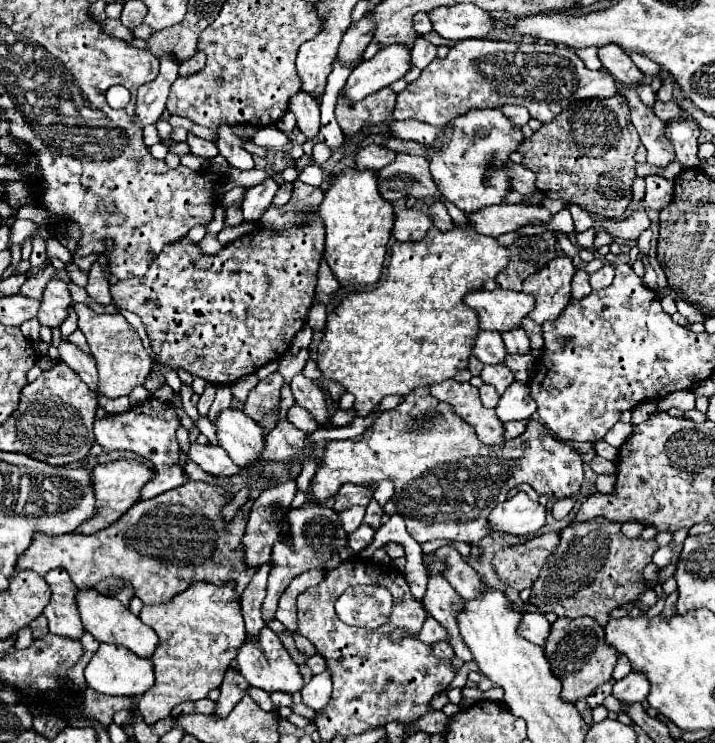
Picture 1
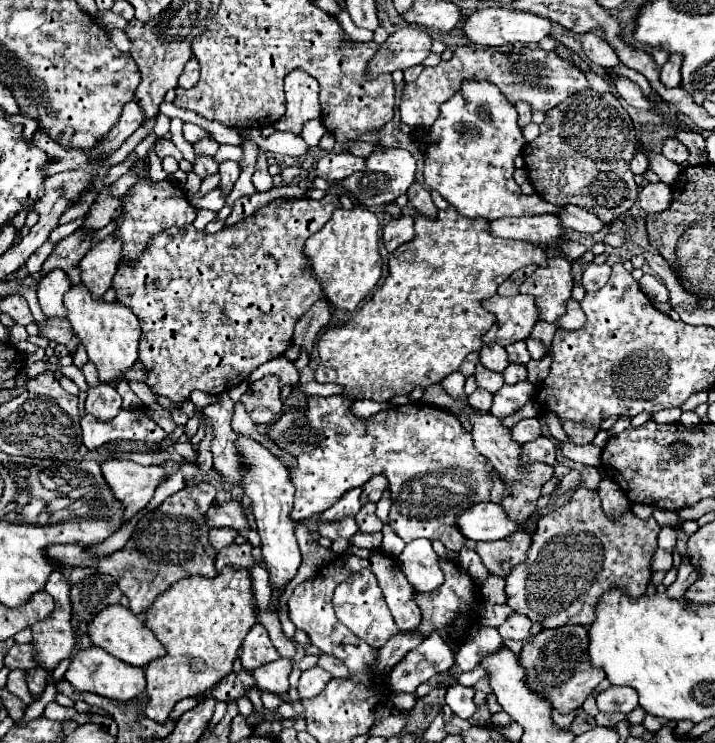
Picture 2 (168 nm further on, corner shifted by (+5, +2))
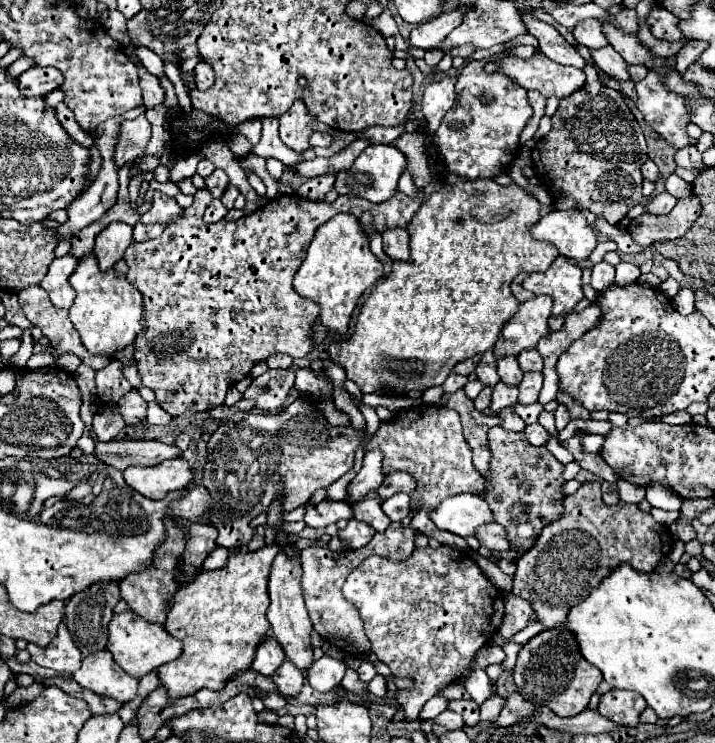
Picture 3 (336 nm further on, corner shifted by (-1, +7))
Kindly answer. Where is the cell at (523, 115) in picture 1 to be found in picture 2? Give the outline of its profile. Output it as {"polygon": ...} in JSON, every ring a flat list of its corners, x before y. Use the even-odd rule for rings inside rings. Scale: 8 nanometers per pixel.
{"polygon":[[517,101,515,103,517,113,519,113,519,127,525,127,531,123,531,105,527,101]]}

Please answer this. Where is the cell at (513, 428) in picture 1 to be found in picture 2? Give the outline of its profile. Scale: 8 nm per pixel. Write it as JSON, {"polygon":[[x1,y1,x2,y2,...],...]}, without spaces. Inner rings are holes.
{"polygon":[[533,417,533,419,521,419,513,429,511,429,511,435,517,443,529,443,529,441,535,441,539,435,541,435,541,425,539,425,539,419]]}

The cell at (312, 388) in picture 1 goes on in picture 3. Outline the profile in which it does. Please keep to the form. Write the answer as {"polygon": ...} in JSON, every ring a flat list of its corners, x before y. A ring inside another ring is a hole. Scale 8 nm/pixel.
{"polygon":[[275,354,267,360,269,368,291,368,293,366,293,358,289,354]]}

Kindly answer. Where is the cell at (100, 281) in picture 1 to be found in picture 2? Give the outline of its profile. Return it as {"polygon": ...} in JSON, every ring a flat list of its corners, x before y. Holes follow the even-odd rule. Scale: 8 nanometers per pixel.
{"polygon":[[107,235,103,241,93,245,89,253,81,259,83,285,95,297,103,297,103,293,111,287,119,261,121,261,121,239,115,235]]}

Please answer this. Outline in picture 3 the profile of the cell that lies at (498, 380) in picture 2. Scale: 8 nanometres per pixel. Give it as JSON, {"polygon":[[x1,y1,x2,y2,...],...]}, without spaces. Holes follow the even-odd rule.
{"polygon":[[491,350,483,352,481,362,477,364,475,374,479,376,479,380,481,380,485,386,491,386,491,388,493,388,495,384,499,384,499,382,501,382,499,374,497,374,497,370,495,370,495,356,493,356,493,352,491,352]]}

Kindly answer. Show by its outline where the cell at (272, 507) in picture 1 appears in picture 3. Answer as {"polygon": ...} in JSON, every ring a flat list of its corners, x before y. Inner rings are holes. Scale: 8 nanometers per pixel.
{"polygon":[[217,546,207,558,205,558,205,562,203,562,203,568,205,570,219,570,219,568,223,568,225,564,227,564,227,556,229,554,238,551,239,548,227,550,227,548,221,548,221,546]]}

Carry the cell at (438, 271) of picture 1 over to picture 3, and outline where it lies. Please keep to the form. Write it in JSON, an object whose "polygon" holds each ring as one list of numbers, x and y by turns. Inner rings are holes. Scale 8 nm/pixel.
{"polygon":[[487,179,472,180,471,182,468,180,459,180,455,186,443,186,441,190,433,192,429,196,429,200,417,210,415,218,411,220,411,226,407,228,409,236,411,236,411,242,409,242,411,256,409,256,409,260,405,260,405,262,393,262,391,274,387,278,383,278,373,288,373,292,369,294,369,298,365,300,365,304,363,304,363,308,359,312,353,336,349,336,347,340,341,340,341,342,333,342,329,346,329,350,327,350,329,358,345,368,347,378,353,380,361,388,361,392,375,392,375,394,383,394,383,396,403,396,403,394,407,394,411,390,423,392,423,390,427,390,431,386,441,386,445,382,445,378,449,376,449,372,455,368,457,362,461,362,465,358,471,358,475,354,483,354,485,350,493,348,493,344,499,338,499,332,501,332,503,324,515,314,515,310,519,306,519,300,515,296,511,296,511,290,509,290,509,284,513,282,513,278,519,272,547,270,553,264,553,260,559,256,557,248,551,242,539,242,539,240,535,240,529,234,529,228,539,218,541,218,539,216,539,202,531,194,527,194,523,188,519,188,517,184,499,186,497,182]]}

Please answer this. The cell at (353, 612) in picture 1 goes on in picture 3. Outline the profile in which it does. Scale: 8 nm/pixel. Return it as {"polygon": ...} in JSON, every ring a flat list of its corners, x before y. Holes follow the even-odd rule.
{"polygon":[[441,546,437,550,415,550,405,562,369,556,345,580,343,596,357,608,365,624,365,634,371,640,371,650,377,654,377,658,385,662,395,676,409,676,415,680,413,690,399,690,397,694,405,712,405,722,419,720,419,712,425,702,463,674,475,652,487,644,493,632,499,630,503,618,501,590,489,582,483,570,469,556,449,546]]}

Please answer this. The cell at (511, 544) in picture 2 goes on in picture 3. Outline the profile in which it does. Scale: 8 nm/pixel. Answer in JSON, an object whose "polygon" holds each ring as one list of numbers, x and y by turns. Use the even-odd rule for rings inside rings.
{"polygon":[[497,522,481,526,475,538,481,542,481,546,489,548,491,552,507,552,511,548,511,542,507,542,507,532]]}

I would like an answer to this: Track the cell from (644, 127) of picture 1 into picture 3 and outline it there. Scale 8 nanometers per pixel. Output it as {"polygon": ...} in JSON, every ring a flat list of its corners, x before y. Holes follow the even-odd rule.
{"polygon":[[515,4,527,24,529,34,533,34,539,40,539,50,543,50,543,54,547,54,547,58,559,62,559,64,569,64,575,68,585,68,585,60,581,58,581,54,577,54,577,50,551,26,545,22,539,22,535,16,531,16,529,12,525,12,519,4]]}

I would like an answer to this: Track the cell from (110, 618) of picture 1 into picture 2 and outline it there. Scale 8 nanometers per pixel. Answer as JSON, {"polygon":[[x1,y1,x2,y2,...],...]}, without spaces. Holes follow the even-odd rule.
{"polygon":[[121,605,105,607,105,611,101,611,101,615,93,619,93,623,89,623,89,637,93,639,95,647,101,647,119,661,141,669,145,669,151,661,165,655,165,647,161,647,161,643,157,641,153,631,145,625,145,621]]}

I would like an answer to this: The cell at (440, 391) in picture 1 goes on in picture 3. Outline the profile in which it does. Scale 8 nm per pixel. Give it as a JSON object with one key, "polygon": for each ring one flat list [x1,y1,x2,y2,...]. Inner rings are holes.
{"polygon":[[501,426,489,428,489,448,491,448,491,478,487,480,487,494,483,496,489,502,489,508,495,516,495,522,503,524,511,548,529,550,541,528,557,520,563,512,563,464,543,446,537,448,527,442,523,432,509,432]]}

